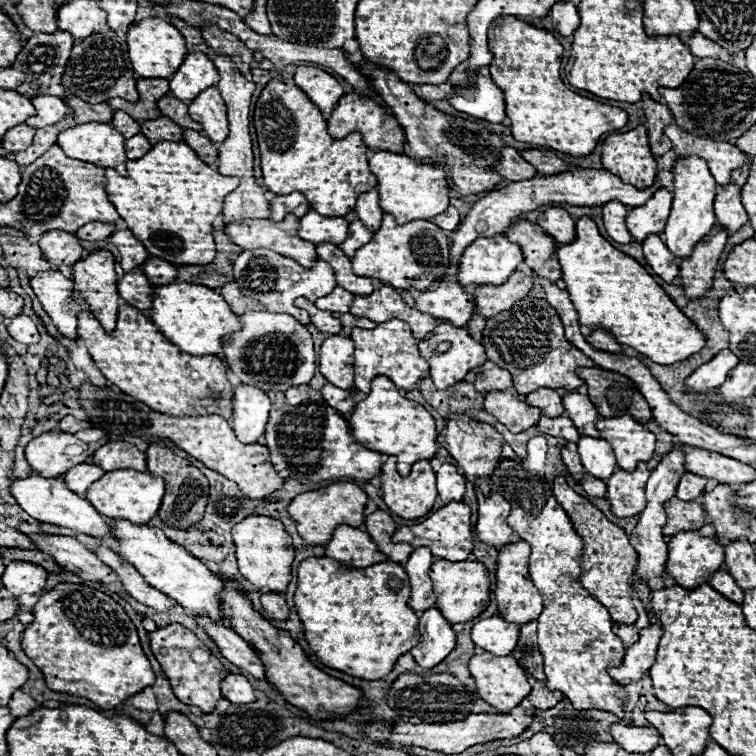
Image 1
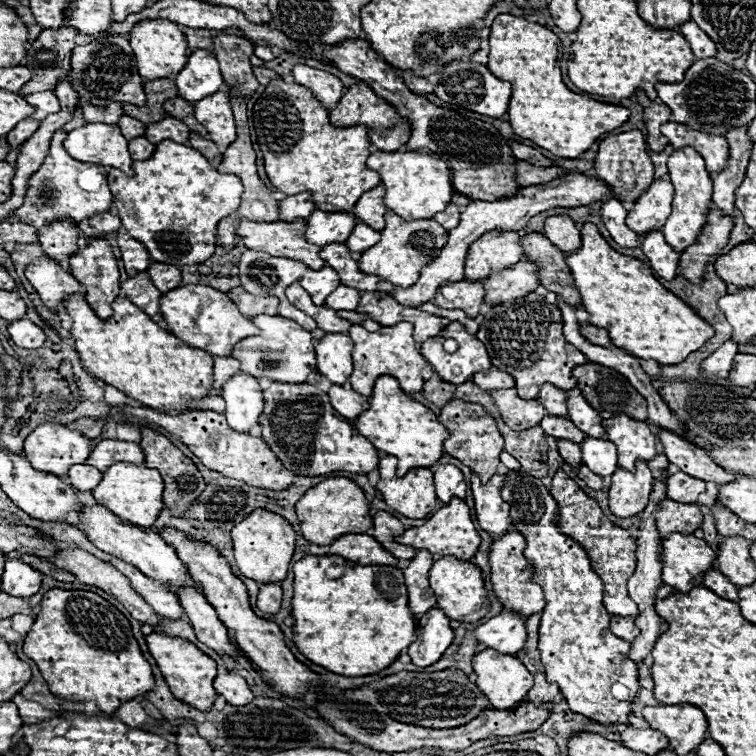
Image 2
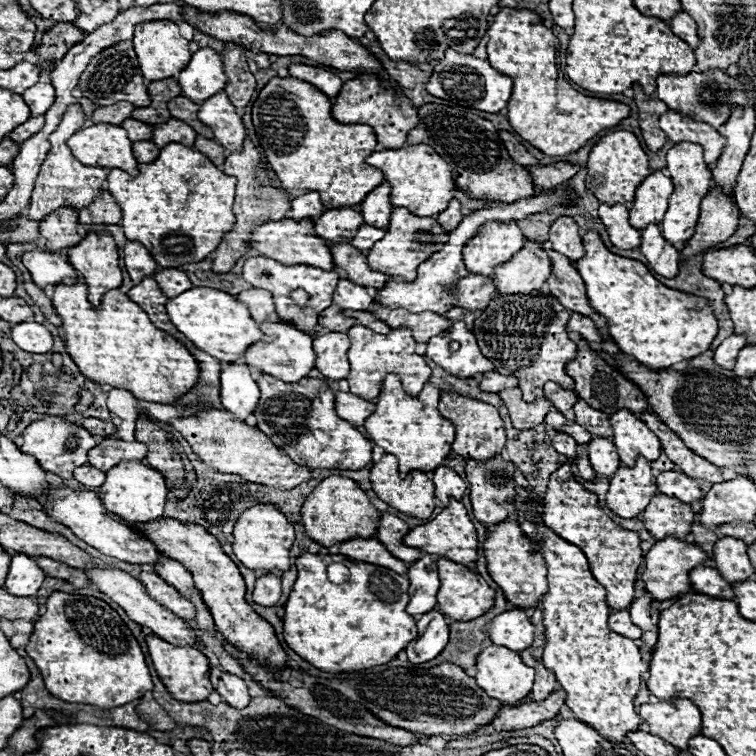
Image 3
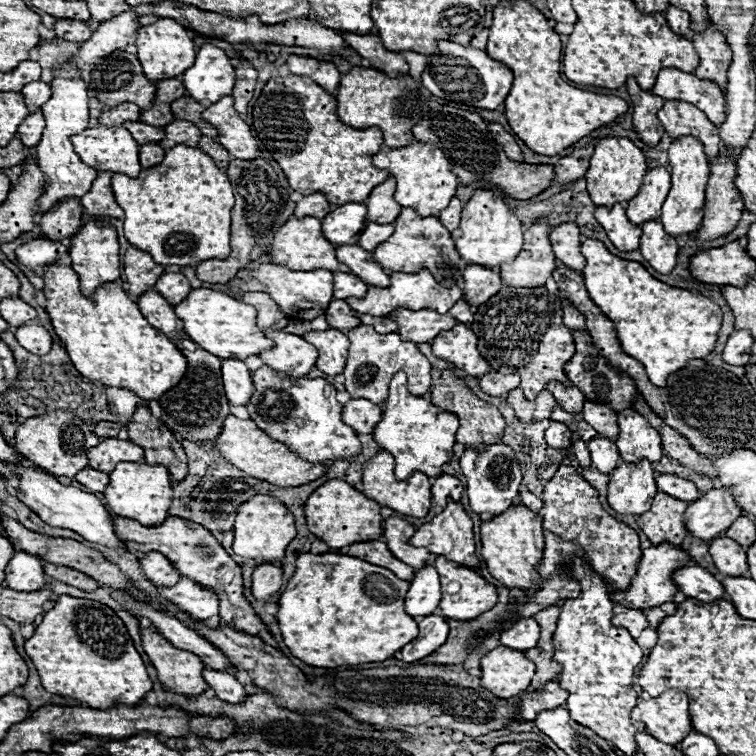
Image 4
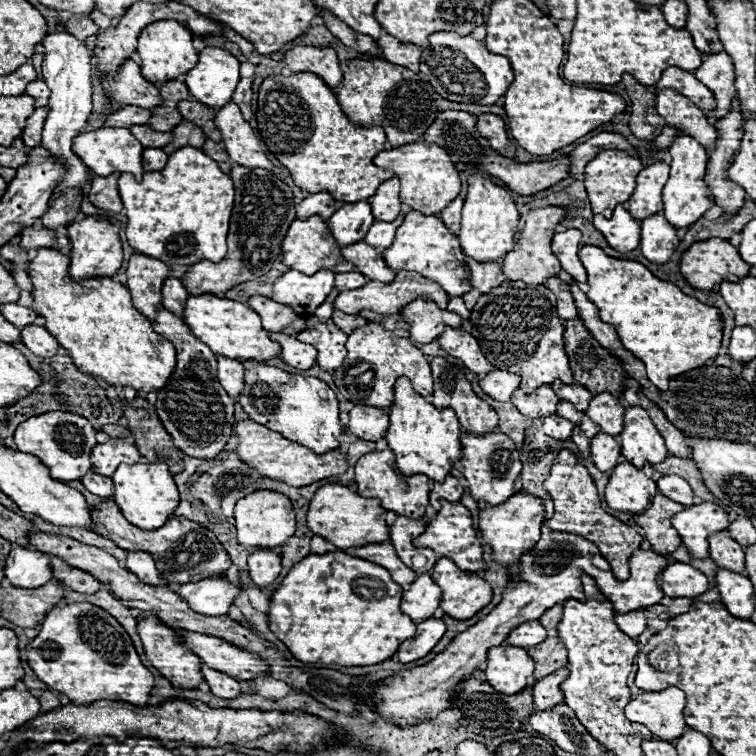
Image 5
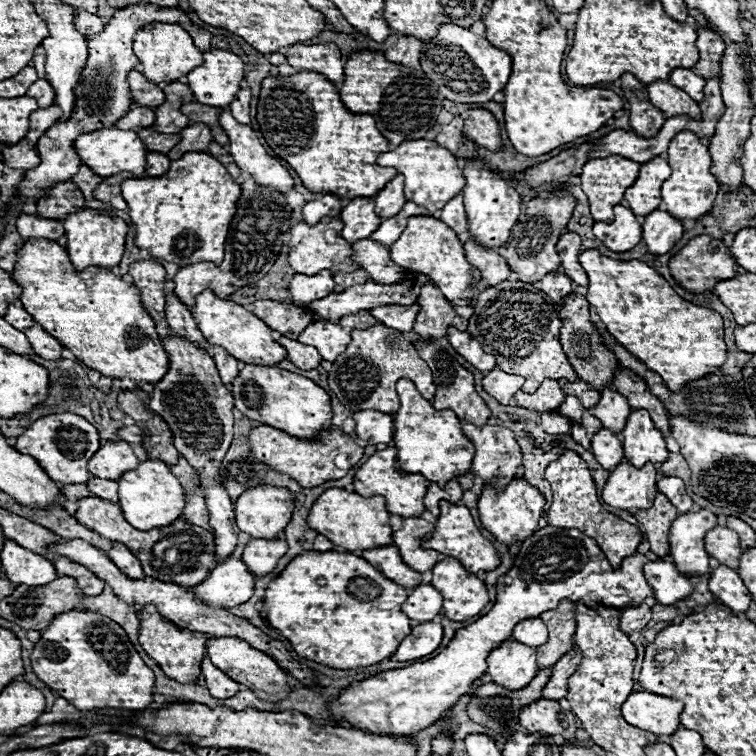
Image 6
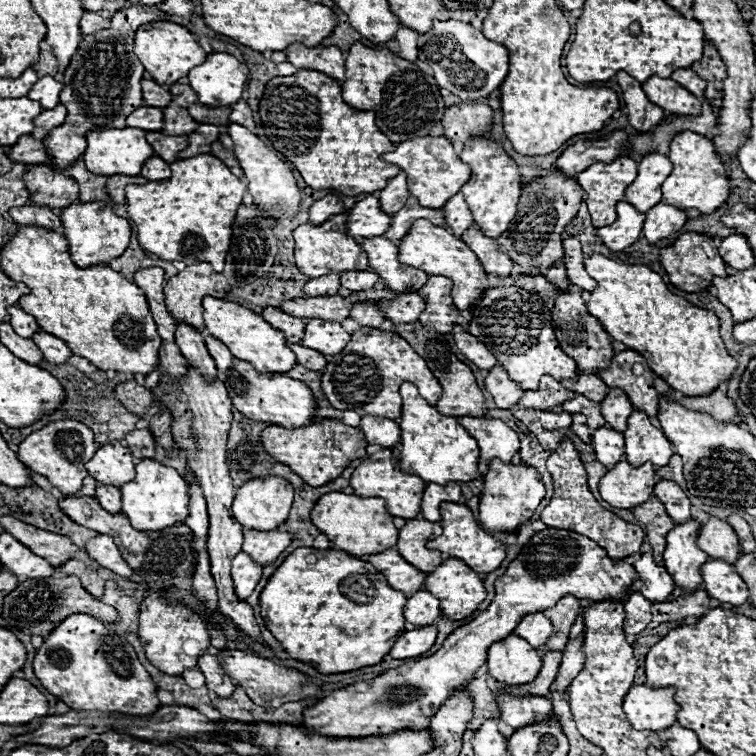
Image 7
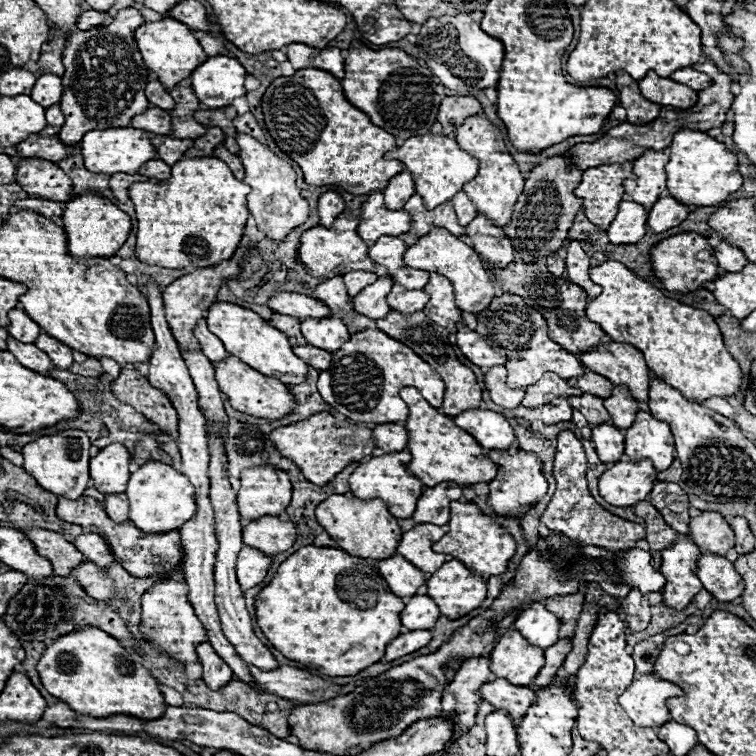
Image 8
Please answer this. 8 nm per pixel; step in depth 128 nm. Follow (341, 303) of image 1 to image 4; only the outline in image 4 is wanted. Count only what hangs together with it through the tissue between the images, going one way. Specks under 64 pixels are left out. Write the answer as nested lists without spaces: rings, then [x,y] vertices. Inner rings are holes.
[[[350,272],[334,274],[334,298],[338,298],[338,300],[346,300],[348,296],[364,298],[366,290],[368,290],[368,284],[362,282],[358,276],[354,276]]]

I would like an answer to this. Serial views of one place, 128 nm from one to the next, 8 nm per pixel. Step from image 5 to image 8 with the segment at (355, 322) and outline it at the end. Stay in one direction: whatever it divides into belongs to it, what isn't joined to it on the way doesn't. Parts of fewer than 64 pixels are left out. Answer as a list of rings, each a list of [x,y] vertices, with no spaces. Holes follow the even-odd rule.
[[[388,274],[380,276],[378,282],[366,286],[366,290],[362,290],[362,294],[358,294],[354,298],[356,312],[362,314],[362,316],[368,316],[372,320],[384,318],[390,312],[390,306],[386,302],[386,298],[390,294],[390,288],[392,288],[390,276]]]

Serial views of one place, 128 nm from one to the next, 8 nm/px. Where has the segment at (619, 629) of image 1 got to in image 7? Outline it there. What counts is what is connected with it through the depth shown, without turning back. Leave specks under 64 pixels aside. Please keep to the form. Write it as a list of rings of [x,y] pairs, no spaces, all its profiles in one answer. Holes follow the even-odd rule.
[[[638,592],[628,596],[628,600],[624,602],[624,610],[626,610],[624,632],[626,634],[638,634],[648,626],[648,622],[650,622],[650,606],[652,606],[652,602],[642,598],[642,594],[638,594]]]

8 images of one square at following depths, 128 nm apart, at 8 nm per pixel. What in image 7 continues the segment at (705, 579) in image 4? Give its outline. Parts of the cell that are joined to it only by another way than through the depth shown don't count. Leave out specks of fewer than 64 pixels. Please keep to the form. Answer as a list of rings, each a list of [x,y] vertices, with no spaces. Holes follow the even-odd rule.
[[[546,528],[536,532],[532,540],[520,550],[520,554],[508,566],[506,576],[496,580],[496,596],[490,606],[480,612],[466,626],[456,628],[442,648],[416,662],[408,662],[394,670],[388,670],[372,680],[356,682],[346,688],[334,690],[332,694],[306,708],[302,724],[306,730],[322,734],[326,738],[364,738],[382,736],[398,730],[424,730],[430,726],[430,718],[446,702],[446,698],[468,684],[476,670],[486,664],[488,648],[512,634],[514,626],[522,616],[542,612],[568,594],[590,600],[614,600],[620,602],[626,594],[640,590],[644,598],[654,602],[666,602],[674,592],[674,580],[664,566],[656,566],[650,552],[642,554],[634,566],[628,560],[614,562],[608,554],[590,538],[558,528]],[[636,568],[636,570],[634,570]],[[638,572],[638,576],[636,576]],[[638,578],[638,582],[634,582]],[[630,584],[634,586],[630,588]]]

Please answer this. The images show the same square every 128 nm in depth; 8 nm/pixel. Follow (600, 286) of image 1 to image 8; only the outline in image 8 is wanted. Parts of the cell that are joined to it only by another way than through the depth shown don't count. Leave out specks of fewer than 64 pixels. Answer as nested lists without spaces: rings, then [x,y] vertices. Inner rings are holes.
[[[574,240],[568,248],[566,268],[568,278],[582,286],[588,298],[594,298],[586,308],[586,316],[600,324],[600,328],[614,342],[632,344],[638,348],[644,354],[648,368],[666,384],[680,390],[684,398],[702,402],[714,396],[730,398],[738,394],[742,384],[742,370],[722,344],[720,328],[706,310],[698,310],[662,296],[658,288],[638,278],[632,270],[616,260],[608,260],[596,268],[590,268],[590,258],[580,248],[578,240]]]

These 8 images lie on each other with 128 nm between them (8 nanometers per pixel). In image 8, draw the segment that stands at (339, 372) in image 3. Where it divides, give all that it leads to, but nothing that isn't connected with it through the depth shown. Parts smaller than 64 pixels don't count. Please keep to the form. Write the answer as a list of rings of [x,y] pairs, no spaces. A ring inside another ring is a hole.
[[[334,316],[302,320],[302,334],[308,340],[308,344],[322,348],[326,352],[340,350],[342,344],[350,340],[346,324]]]

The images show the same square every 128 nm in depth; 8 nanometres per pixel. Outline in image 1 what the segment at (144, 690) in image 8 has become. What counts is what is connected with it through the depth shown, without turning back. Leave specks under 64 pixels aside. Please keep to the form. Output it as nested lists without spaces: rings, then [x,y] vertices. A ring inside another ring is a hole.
[[[58,584],[50,592],[42,594],[32,608],[34,622],[26,626],[22,636],[22,650],[42,670],[46,684],[54,692],[66,692],[92,700],[104,710],[112,710],[126,702],[130,696],[152,686],[156,676],[148,658],[142,652],[136,628],[128,614],[104,592],[98,592],[84,584]]]

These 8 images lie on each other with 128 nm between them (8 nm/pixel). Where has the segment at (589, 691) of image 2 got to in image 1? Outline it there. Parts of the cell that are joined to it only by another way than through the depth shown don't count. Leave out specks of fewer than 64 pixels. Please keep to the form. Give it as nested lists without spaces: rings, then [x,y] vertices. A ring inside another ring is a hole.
[[[536,436],[528,442],[526,460],[500,460],[492,474],[492,488],[512,504],[508,526],[532,548],[528,570],[544,600],[544,610],[538,618],[538,646],[544,656],[546,684],[550,690],[560,690],[576,710],[596,708],[622,718],[628,698],[616,692],[620,686],[610,678],[608,668],[622,664],[626,646],[614,636],[608,610],[590,598],[580,584],[582,570],[578,562],[582,560],[584,542],[574,532],[570,518],[556,502],[552,486],[544,478],[546,450],[546,438]]]

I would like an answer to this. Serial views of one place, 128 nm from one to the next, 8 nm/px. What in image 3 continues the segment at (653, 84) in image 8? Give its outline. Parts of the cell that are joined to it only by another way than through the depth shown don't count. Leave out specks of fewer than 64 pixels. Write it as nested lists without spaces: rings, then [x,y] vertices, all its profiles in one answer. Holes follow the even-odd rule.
[[[668,110],[660,116],[660,128],[672,142],[702,144],[706,164],[714,164],[726,144],[726,140],[720,138],[720,134],[712,126],[706,126],[704,122],[694,122],[692,118],[686,118],[686,114],[678,114],[676,110]]]

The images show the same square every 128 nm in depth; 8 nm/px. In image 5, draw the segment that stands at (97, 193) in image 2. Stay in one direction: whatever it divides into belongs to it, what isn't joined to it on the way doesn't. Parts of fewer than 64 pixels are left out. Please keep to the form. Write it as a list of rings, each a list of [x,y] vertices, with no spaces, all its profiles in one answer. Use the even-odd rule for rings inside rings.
[[[64,24],[56,26],[56,32],[48,34],[42,40],[42,46],[46,48],[44,62],[42,62],[42,76],[44,82],[50,86],[50,100],[48,100],[48,116],[44,124],[42,134],[42,146],[48,148],[60,162],[66,164],[64,180],[58,184],[56,190],[64,188],[82,188],[82,184],[88,180],[88,168],[82,164],[82,160],[70,150],[74,134],[82,132],[86,126],[90,114],[92,114],[92,52],[86,48],[84,40],[74,38]]]

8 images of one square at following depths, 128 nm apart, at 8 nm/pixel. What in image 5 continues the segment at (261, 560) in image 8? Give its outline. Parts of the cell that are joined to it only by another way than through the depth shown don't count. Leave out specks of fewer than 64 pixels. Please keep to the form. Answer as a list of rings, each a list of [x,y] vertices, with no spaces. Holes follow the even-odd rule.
[[[212,576],[198,582],[182,584],[176,592],[190,604],[192,610],[206,616],[228,614],[228,608],[240,596],[240,584],[230,582],[226,576]]]

